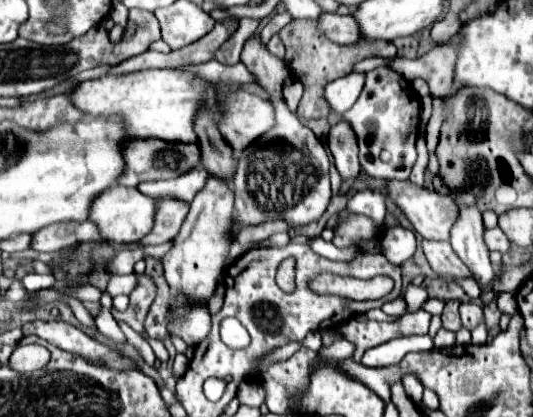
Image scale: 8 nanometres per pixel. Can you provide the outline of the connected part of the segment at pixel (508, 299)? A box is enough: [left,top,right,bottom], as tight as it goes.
[497,293,517,317]

